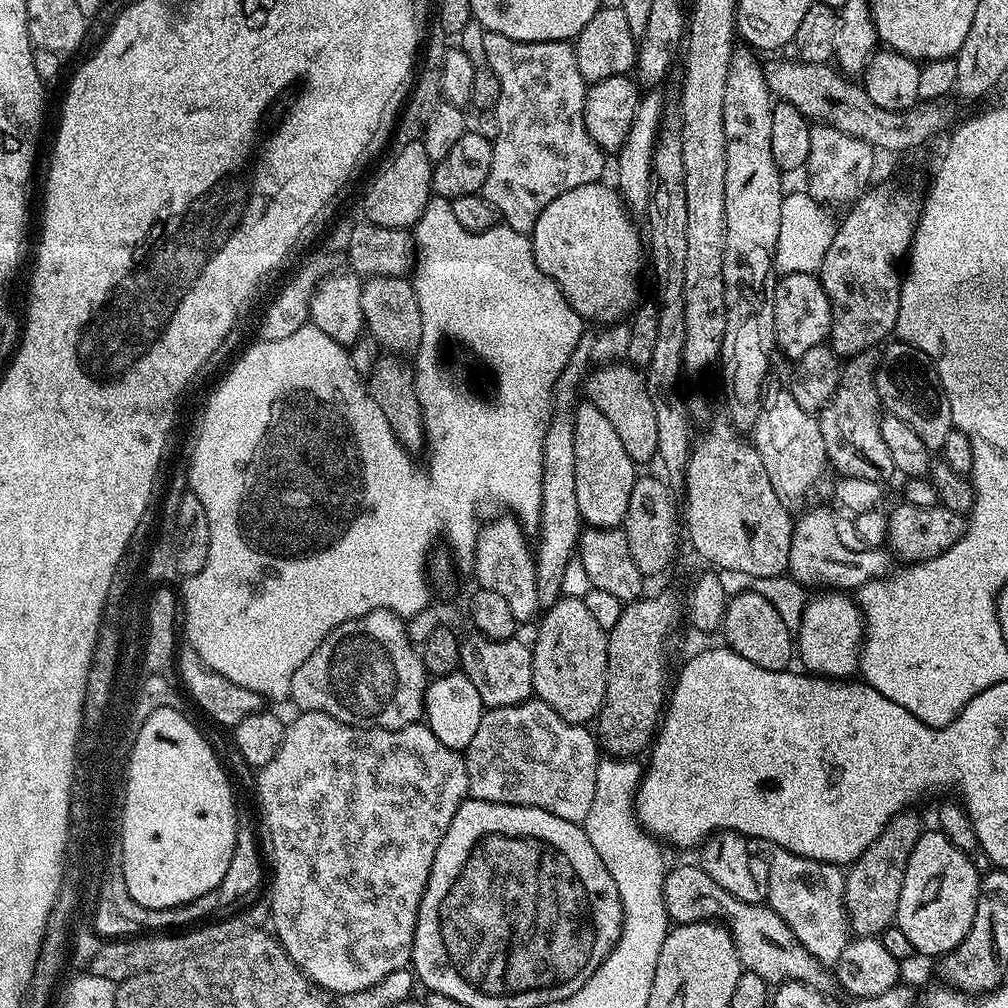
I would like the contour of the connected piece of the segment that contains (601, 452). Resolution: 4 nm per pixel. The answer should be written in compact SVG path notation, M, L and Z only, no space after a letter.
M577 403L573 414L574 424L574 490L578 490L578 510L585 525L605 530L616 530L624 523L630 490L638 475L638 466L626 454L610 418L598 410L596 404Z

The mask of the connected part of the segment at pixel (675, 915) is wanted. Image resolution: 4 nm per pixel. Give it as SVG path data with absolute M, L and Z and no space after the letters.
M697 863L672 867L665 873L664 905L668 919L673 925L695 924L698 920L720 921L732 936L736 953L743 971L758 974L758 978L768 981L769 985L779 986L788 980L808 984L812 988L827 989L828 976L825 965L818 963L811 954L794 938L790 926L767 903L751 904L726 894L718 882Z

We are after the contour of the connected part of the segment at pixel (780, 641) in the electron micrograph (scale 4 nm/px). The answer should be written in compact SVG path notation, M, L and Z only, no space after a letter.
M755 590L740 592L728 601L728 608L724 611L723 643L732 649L734 654L746 658L746 662L754 662L762 670L785 671L788 664L794 660L794 632L782 614L774 610L770 600Z

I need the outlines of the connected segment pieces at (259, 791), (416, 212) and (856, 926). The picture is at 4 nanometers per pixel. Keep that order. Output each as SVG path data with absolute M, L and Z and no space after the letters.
M300 712L297 717L293 724L289 723L285 727L278 754L270 758L265 768L255 773L254 792L260 799L260 816L264 819L264 828L268 831L268 844L272 847L270 928L288 952L288 957L310 978L313 985L319 986L325 993L361 992L382 982L386 974L394 974L394 970L409 967L412 943L416 937L416 923L430 870L434 866L434 854L438 854L438 846L442 838L446 838L446 830L450 830L450 822L454 822L458 806L462 806L470 796L468 771L463 755L455 748L442 746L442 742L434 738L434 734L424 722L417 722L405 728L356 728L352 724L338 722L338 718L325 712Z
M420 140L399 145L395 150L397 152L368 180L368 189L364 192L364 212L368 215L365 217L367 223L370 224L411 229L422 218L422 210L426 210L429 200L434 195L432 191L434 162L430 158L430 154L426 154L426 146Z
M912 810L896 813L888 825L866 846L866 850L847 869L844 878L844 910L853 937L879 937L893 927L898 910L898 894L902 894L902 878L906 862L914 850L914 842L920 837L922 825Z

